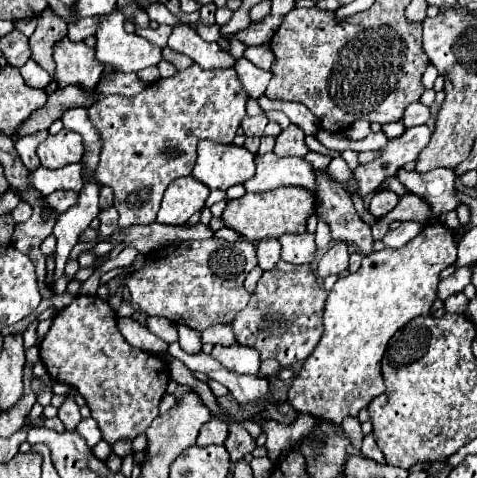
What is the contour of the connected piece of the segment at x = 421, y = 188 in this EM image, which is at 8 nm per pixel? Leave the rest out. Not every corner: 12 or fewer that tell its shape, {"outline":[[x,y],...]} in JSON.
{"outline":[[452,169],[397,179],[425,199],[437,217],[461,205]]}

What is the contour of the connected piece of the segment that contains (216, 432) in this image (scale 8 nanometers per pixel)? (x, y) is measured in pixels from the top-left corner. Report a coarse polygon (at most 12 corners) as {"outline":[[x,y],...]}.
{"outline":[[211,419],[197,437],[199,447],[221,445],[227,425]]}

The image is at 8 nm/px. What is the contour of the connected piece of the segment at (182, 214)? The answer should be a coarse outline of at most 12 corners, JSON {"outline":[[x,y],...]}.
{"outline":[[191,175],[165,191],[157,221],[185,225],[209,187]]}

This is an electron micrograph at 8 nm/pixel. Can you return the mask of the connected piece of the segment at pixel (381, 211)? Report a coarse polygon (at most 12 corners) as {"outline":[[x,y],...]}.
{"outline":[[379,191],[369,203],[369,213],[385,217],[399,197],[393,191]]}

